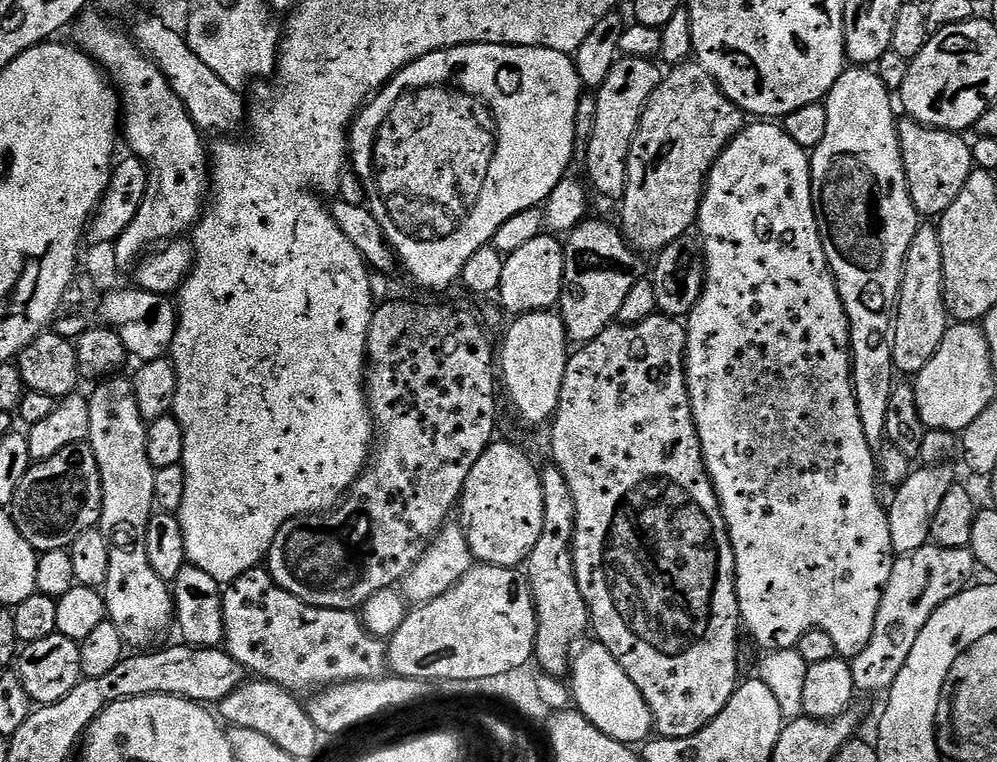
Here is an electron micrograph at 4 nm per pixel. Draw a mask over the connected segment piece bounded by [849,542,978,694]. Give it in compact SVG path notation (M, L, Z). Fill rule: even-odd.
M929 542L910 554L895 557L890 579L879 603L874 633L866 648L849 663L855 691L880 692L892 688L894 680L905 666L915 639L926 626L930 616L942 602L954 597L971 583L971 576L978 572L976 556L969 547L938 547Z

